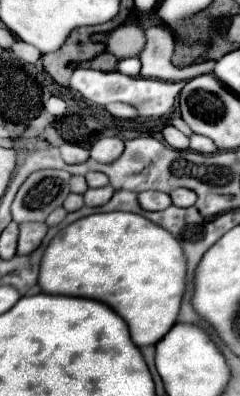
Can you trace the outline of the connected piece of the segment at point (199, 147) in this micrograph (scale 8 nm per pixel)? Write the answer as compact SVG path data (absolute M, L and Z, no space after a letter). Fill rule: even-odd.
M191 135L191 149L193 151L199 151L199 153L215 153L215 151L219 151L217 147L215 147L215 143L211 141L211 139L207 139L207 137L203 137L203 135Z

